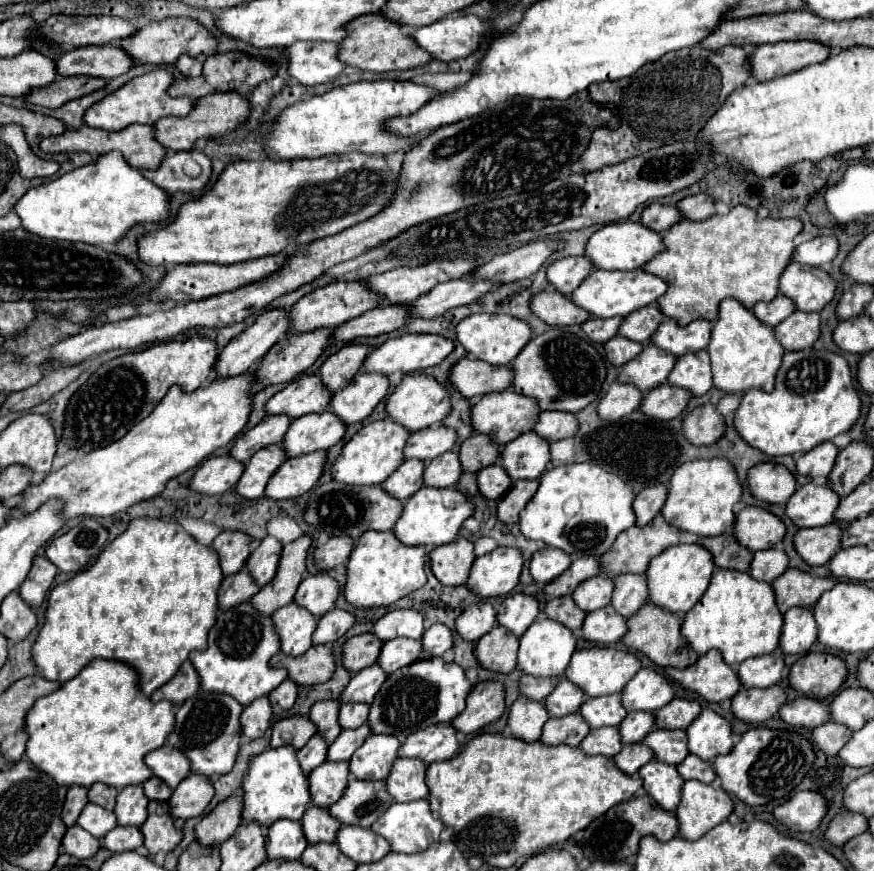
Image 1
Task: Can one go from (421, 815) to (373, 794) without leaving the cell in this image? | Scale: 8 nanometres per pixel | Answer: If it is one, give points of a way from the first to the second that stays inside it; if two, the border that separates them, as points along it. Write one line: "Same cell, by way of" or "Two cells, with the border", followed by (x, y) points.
Two cells, with the border (370, 828), (378, 820), (378, 817), (381, 817), (390, 808), (390, 805), (393, 805), (393, 802)

